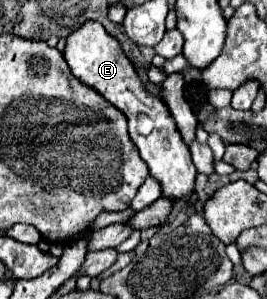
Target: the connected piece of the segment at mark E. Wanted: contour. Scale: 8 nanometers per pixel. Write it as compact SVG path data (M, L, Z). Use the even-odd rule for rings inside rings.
M88 21L84 23L84 27L74 31L66 39L64 59L72 75L78 77L78 81L98 91L108 103L112 103L116 109L120 109L126 115L130 139L138 147L140 157L146 161L150 175L154 175L160 181L162 195L176 201L184 195L194 193L196 167L190 159L188 145L182 141L182 135L166 103L158 95L146 91L140 75L136 73L130 59L124 55L120 43L112 35L108 35L100 23Z

